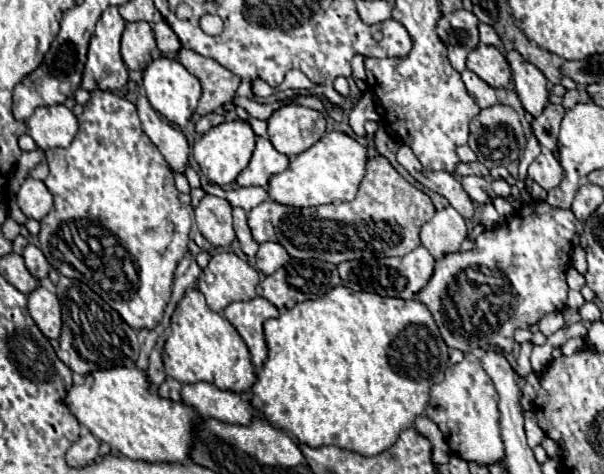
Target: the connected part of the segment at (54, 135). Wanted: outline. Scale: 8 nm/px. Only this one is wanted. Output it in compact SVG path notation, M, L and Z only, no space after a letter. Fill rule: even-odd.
M63 104L41 106L27 122L27 132L41 150L67 148L77 132L75 114Z

